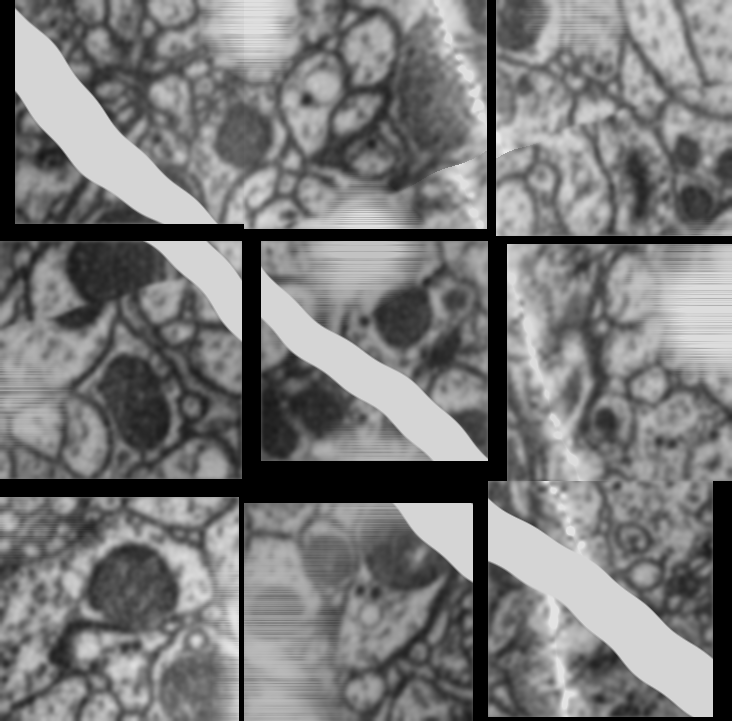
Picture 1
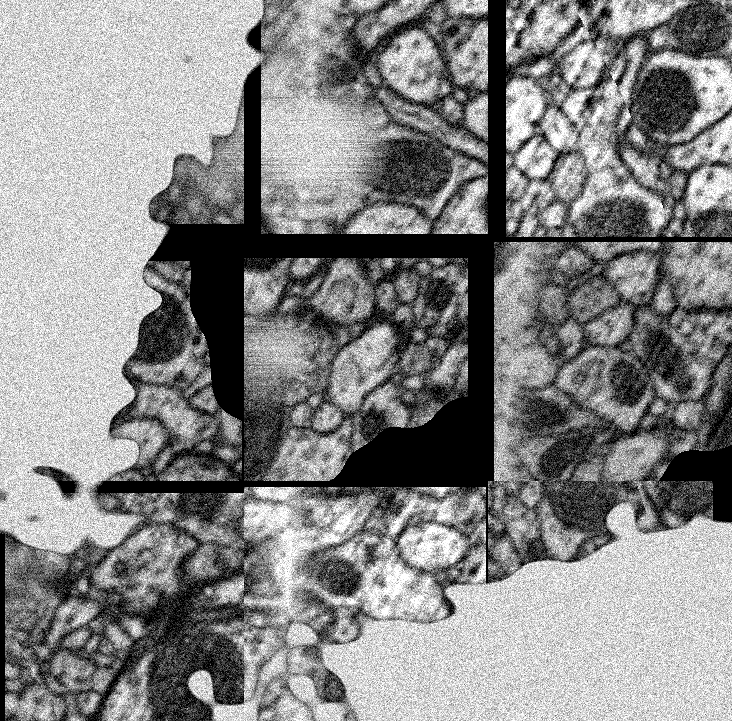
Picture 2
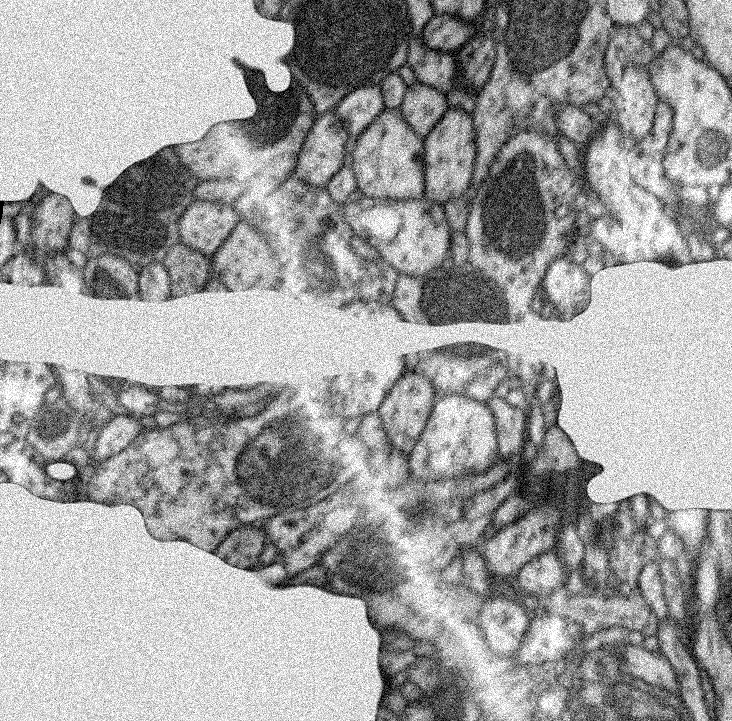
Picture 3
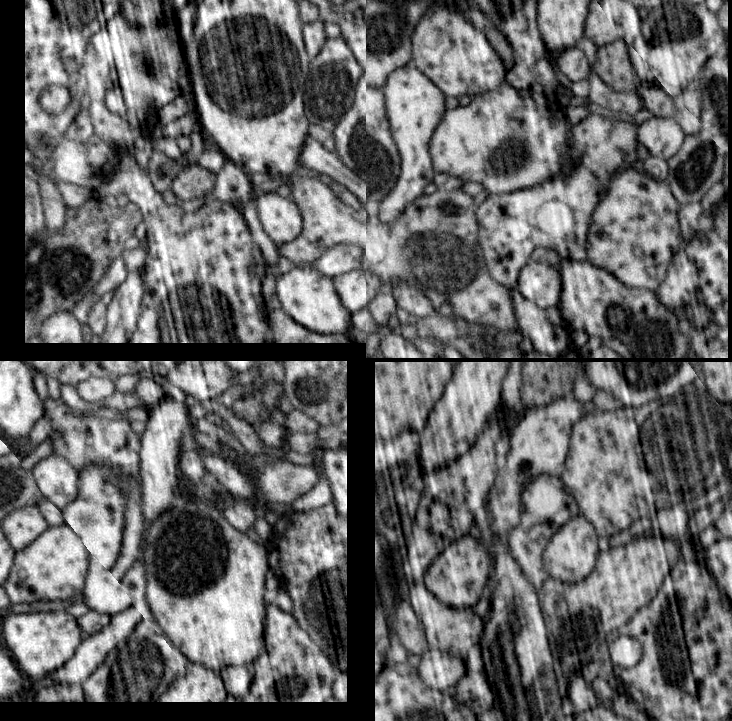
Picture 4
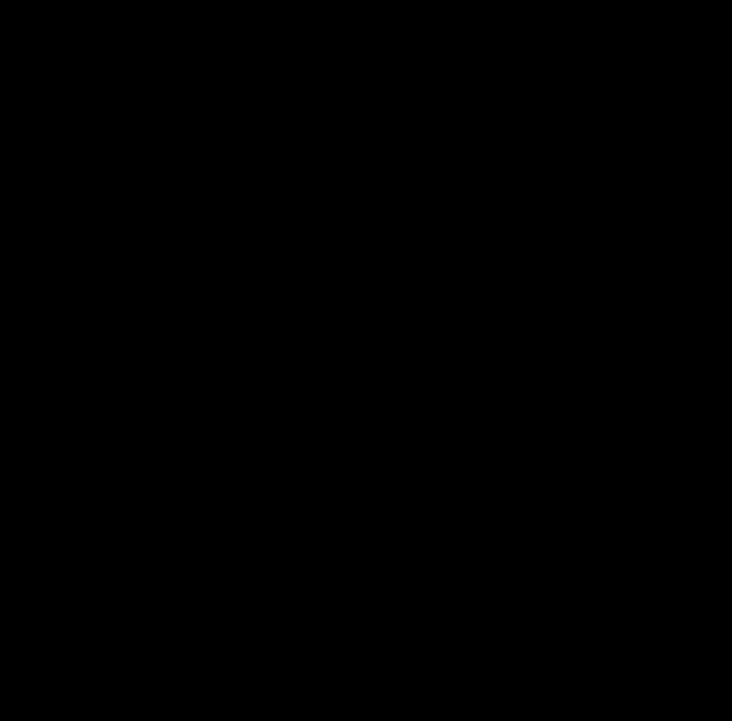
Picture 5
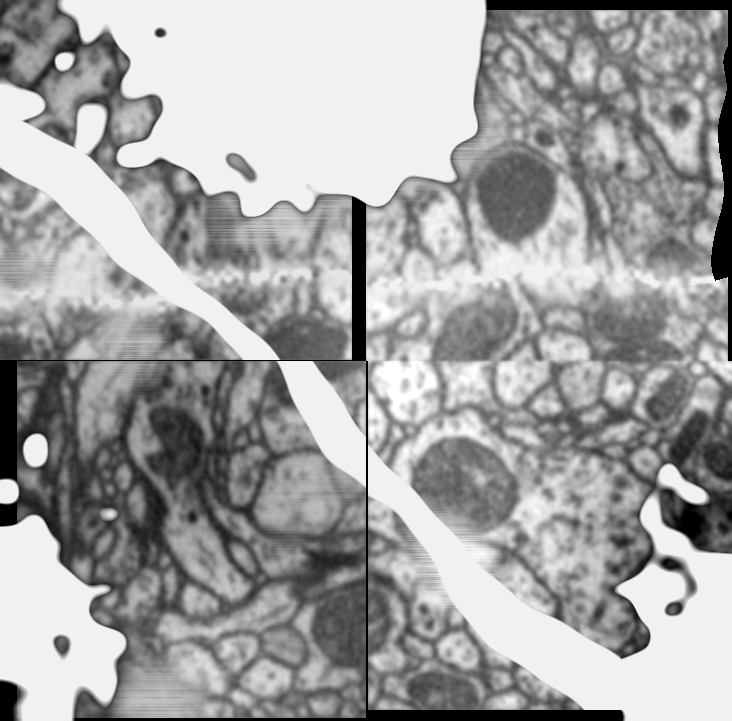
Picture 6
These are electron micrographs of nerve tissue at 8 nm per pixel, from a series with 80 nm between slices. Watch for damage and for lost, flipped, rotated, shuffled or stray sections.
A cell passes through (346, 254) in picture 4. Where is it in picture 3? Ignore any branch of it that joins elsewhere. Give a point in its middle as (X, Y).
(503, 623)

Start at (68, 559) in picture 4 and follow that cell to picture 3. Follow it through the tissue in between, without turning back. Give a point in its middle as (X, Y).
(387, 163)

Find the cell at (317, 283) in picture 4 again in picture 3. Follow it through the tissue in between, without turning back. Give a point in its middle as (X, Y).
(548, 637)

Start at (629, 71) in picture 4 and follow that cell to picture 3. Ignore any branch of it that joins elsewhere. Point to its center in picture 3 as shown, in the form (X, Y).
(189, 272)

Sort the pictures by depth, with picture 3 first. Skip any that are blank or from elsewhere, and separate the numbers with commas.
3, 6, 1, 2, 4

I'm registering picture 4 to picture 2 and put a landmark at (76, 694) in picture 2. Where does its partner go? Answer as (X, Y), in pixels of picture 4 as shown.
(215, 185)

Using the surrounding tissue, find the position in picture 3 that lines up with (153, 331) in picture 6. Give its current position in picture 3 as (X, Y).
(589, 252)

